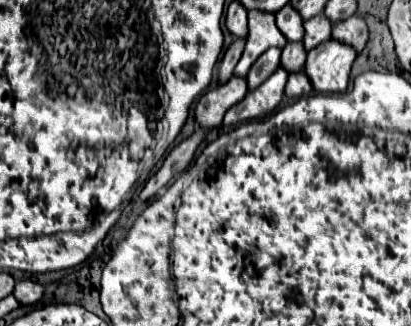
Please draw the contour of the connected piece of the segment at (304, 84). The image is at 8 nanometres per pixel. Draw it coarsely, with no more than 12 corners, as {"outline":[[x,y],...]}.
{"outline":[[303,70],[289,74],[287,96],[299,98],[313,92]]}

